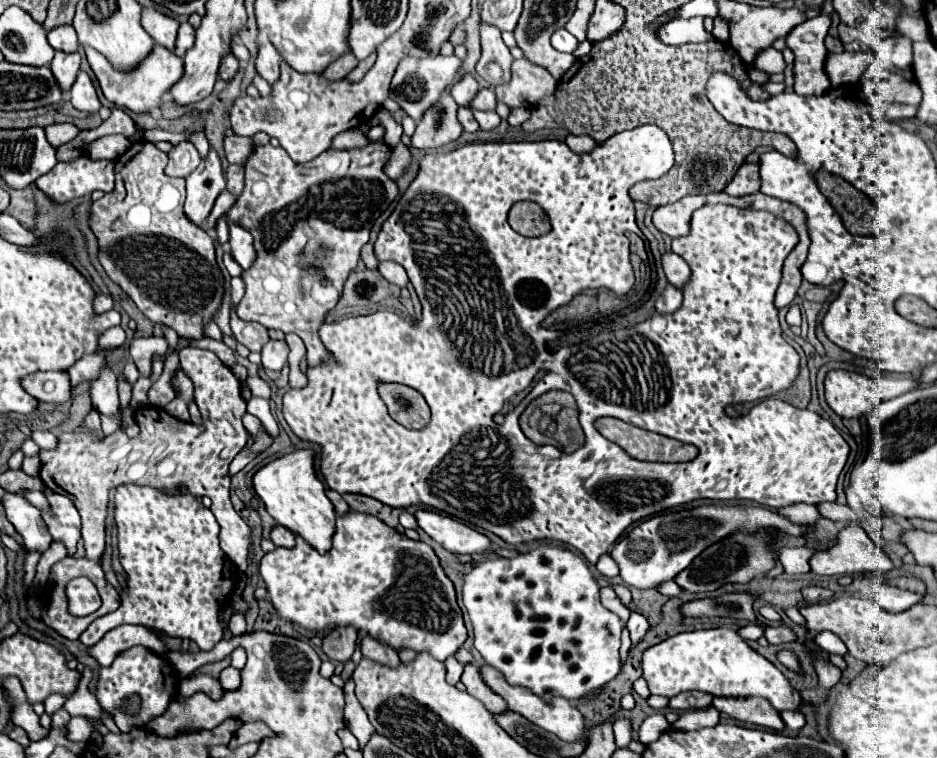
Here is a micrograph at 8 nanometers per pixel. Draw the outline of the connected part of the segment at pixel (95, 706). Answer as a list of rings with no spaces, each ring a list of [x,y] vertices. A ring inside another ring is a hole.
[[[85,667],[83,671],[83,679],[79,683],[79,689],[73,697],[69,697],[63,705],[63,709],[71,715],[71,717],[77,717],[77,715],[85,715],[85,717],[97,717],[101,713],[101,707],[95,699],[95,695],[89,691],[89,681],[93,677],[93,671],[89,667]]]

